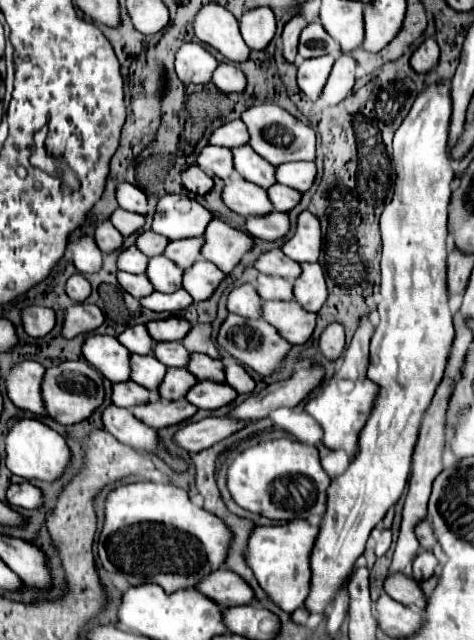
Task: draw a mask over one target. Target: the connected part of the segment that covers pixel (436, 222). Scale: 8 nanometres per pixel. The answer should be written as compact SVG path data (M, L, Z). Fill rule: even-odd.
M435 82L427 88L423 88L407 118L403 120L403 124L397 128L395 132L395 138L393 138L393 164L395 164L395 172L397 172L397 178L395 178L395 194L393 194L393 200L391 204L383 210L381 214L381 240L383 240L383 252L381 252L381 300L379 300L379 326L375 328L375 334L371 338L371 360L369 360L369 370L367 370L367 378L371 382L375 382L379 386L379 393L376 397L373 409L371 411L369 420L361 430L359 434L357 452L355 456L351 458L347 470L339 476L335 476L331 480L331 486L327 488L327 502L325 502L325 514L321 518L321 524L319 524L319 534L315 538L315 544L313 544L313 550L311 550L311 556L309 556L309 564L311 564L311 586L309 586L309 596L303 604L303 608L309 612L309 614L319 614L319 616L327 616L327 606L331 606L337 596L345 590L347 582L349 582L349 576L355 568L355 562L361 558L363 550L365 550L365 542L371 534L371 530L383 520L385 512L401 498L403 490L405 490L405 484L407 484L407 476L409 476L409 470L411 470L411 456L413 456L413 448L415 448L415 442L417 442L417 434L419 434L419 424L421 424L421 418L425 414L425 410L429 408L429 402L437 390L437 384L441 382L443 378L443 370L445 370L445 362L447 362L447 356L449 356L449 346L453 342L453 318L451 318L451 310L449 310L449 304L447 304L447 290L445 290L445 260L447 260L447 206L449 206L449 198L451 198L451 182L455 180L455 174L453 174L453 162L449 158L449 124L451 124L451 112L453 112L453 106L451 106L451 86L447 82Z

